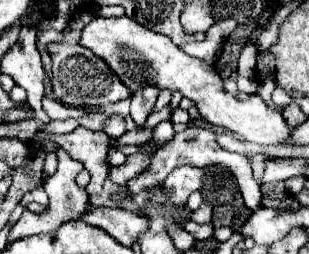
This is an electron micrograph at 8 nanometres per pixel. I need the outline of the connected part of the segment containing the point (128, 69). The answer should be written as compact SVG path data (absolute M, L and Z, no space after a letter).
M128 16L94 18L82 28L80 46L102 58L132 94L140 86L156 86L160 90L166 88L170 92L178 90L184 98L190 98L198 106L198 112L206 124L226 128L240 140L256 144L284 144L284 136L292 132L292 128L282 120L280 110L268 106L256 94L244 102L236 100L224 90L222 78L214 66L208 66L202 60L184 54L176 44L168 40L168 36L148 30Z

